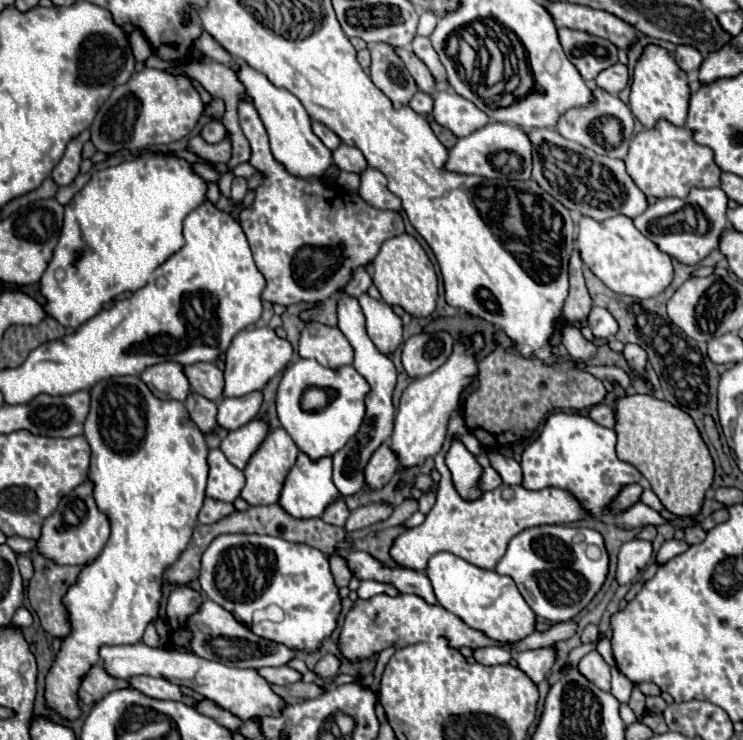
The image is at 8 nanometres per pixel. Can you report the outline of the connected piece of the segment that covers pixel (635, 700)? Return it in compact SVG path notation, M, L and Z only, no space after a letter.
M632 689L632 697L630 697L630 709L634 711L634 715L636 715L636 719L638 721L642 721L642 717L644 717L644 713L646 713L646 705L644 705L644 695L640 693L640 691L636 691L636 689Z

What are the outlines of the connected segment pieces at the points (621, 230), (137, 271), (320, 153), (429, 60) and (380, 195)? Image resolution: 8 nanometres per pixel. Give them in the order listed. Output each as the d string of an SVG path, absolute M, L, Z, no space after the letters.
M626 215L608 217L604 221L582 217L578 223L576 247L584 265L614 293L646 299L664 291L672 281L672 259L658 251Z
M146 151L146 153L140 153L136 159L132 161L122 161L114 167L106 167L106 169L100 169L100 171L94 171L90 181L82 187L82 191L78 191L72 199L72 203L68 207L64 207L64 225L62 225L62 233L60 233L60 239L58 239L58 245L54 249L54 255L40 279L40 291L42 295L46 297L46 311L50 317L54 317L58 323L62 323L66 329L76 329L80 327L82 323L86 323L88 319L92 319L106 303L110 303L116 295L120 293L126 293L126 291L138 291L142 289L144 285L148 285L152 279L156 279L156 269L166 263L176 251L180 251L184 247L184 235L182 235L182 223L184 223L184 217L192 211L192 207L198 207L204 199L206 199L206 187L208 183L194 171L194 167L186 161L186 159L180 159L180 157L174 157L174 155L162 155L162 153L152 153L152 151Z
M244 61L238 63L236 77L244 85L246 95L252 99L252 103L268 131L272 155L280 163L284 163L284 167L288 167L288 171L292 171L296 177L304 177L304 179L308 179L308 175L324 177L324 171L332 165L332 151L312 133L310 117L308 117L306 109L302 107L302 103L290 91L274 87L262 73L254 71Z
M414 37L412 51L416 53L418 59L422 59L426 63L426 67L432 71L436 81L440 81L440 83L446 81L444 79L444 67L442 67L442 63L440 63L440 59L438 59L438 55L436 55L436 51L434 51L428 37Z
M366 167L360 173L360 189L358 189L360 197L370 203L376 209L392 209L392 211L400 211L400 199L390 193L388 185L386 185L386 177L372 167Z

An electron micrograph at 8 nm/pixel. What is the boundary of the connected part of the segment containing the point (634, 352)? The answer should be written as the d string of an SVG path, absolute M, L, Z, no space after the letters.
M628 343L624 347L624 357L632 369L632 373L640 379L644 379L644 369L646 369L646 351L642 347L636 347L632 343Z

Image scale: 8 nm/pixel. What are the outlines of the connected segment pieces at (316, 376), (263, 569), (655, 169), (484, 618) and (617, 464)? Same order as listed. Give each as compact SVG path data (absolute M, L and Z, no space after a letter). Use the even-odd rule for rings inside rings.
M300 359L286 367L282 381L276 391L276 413L282 427L294 439L298 449L310 457L310 461L318 461L322 457L332 457L340 451L350 439L354 439L360 431L360 425L366 415L366 395L370 393L368 381L352 367L330 369L322 367L316 359ZM316 387L324 389L328 395L328 405L324 409L306 411L302 409L302 395L306 389Z
M218 535L218 537L210 543L210 547L206 549L206 553L202 555L202 569L200 569L200 579L198 579L198 581L200 581L202 593L204 593L208 599L212 599L214 603L218 603L218 605L224 607L226 611L230 611L230 613L236 617L236 621L242 623L242 625L246 625L254 635L258 635L258 637L262 637L262 639L270 639L270 641L280 643L280 645L286 645L288 649L292 649L292 651L296 651L296 653L302 653L302 655L316 653L316 651L320 649L322 641L328 639L328 637L334 633L334 629L336 629L336 619L338 619L338 615L340 615L340 611L342 611L342 601L340 601L340 595L338 595L338 585L334 583L334 577L332 577L332 573L330 573L328 557L326 557L324 553L316 551L314 547L308 547L308 545L304 545L304 543L290 543L290 541L284 541L284 539L280 539L280 537L270 537L270 535ZM270 605L278 605L278 607L284 611L284 621L282 621L282 623L260 623L260 625L256 625L256 623L252 621L252 613L254 613L256 609L266 609L266 607L270 607Z
M656 123L652 131L644 129L630 141L624 159L626 171L646 197L688 197L694 187L716 187L720 183L720 169L712 159L712 149L694 143L686 127L672 127L670 123Z
M452 553L432 555L424 573L434 587L438 605L458 615L470 627L484 631L488 637L498 641L520 641L534 631L536 617L520 595L512 577L480 569Z
M552 413L538 439L524 449L520 467L524 489L564 489L580 503L584 513L596 521L604 521L610 515L610 503L626 485L642 481L642 475L630 463L616 457L614 429L606 429L580 413Z

